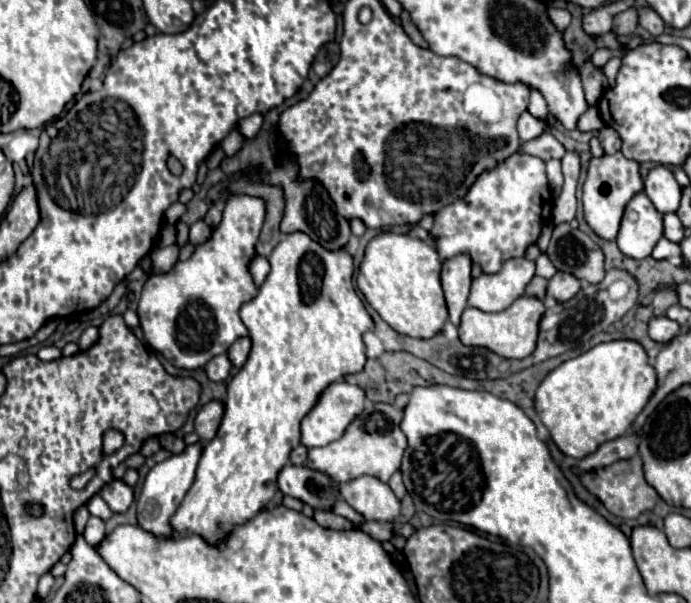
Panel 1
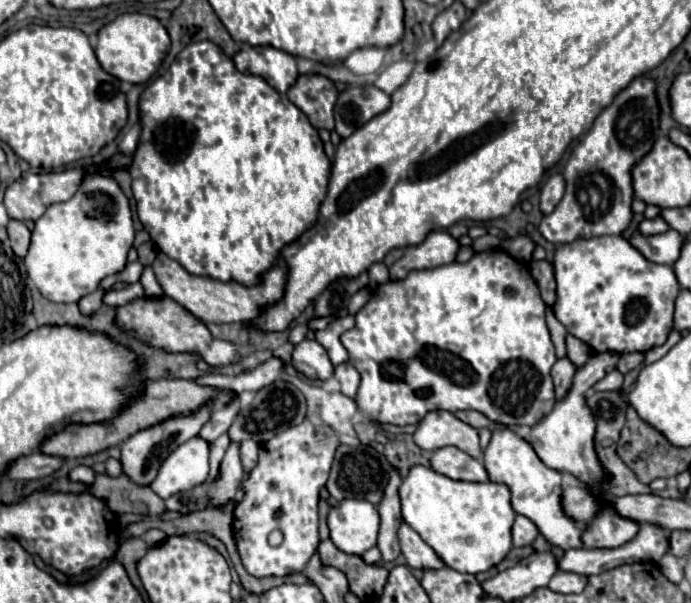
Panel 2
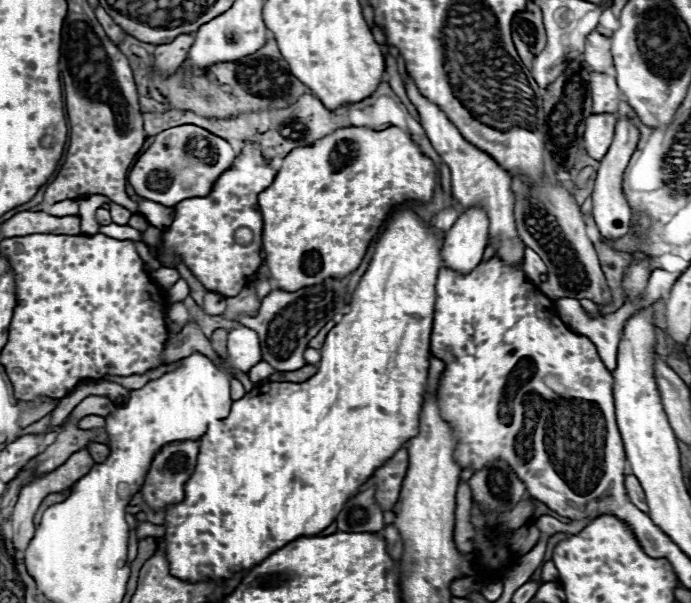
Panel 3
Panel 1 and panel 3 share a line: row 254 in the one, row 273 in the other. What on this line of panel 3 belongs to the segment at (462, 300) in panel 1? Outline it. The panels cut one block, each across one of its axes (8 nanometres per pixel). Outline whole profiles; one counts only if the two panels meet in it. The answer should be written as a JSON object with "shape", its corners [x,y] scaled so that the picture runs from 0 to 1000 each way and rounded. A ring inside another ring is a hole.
{"shape":[[[698,345],[674,348],[643,391],[643,441],[663,454],[683,451],[700,421],[706,398],[706,358]]]}

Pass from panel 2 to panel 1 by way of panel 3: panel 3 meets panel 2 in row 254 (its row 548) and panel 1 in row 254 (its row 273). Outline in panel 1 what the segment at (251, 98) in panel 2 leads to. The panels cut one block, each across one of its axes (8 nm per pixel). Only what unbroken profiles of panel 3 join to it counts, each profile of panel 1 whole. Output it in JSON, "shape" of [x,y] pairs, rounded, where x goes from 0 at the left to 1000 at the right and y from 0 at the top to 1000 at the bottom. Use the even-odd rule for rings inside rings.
{"shape":[[[556,385],[535,398],[518,448],[518,478],[530,501],[559,531],[576,554],[593,561],[628,561],[648,531],[648,511],[637,471],[640,431],[631,411],[590,388]]]}

